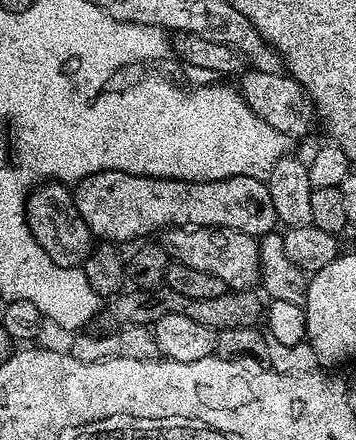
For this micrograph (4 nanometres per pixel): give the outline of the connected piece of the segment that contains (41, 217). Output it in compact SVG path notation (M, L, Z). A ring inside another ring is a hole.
M43 182L27 198L27 226L35 241L57 266L78 268L87 260L93 237L75 205L72 189L62 182Z

